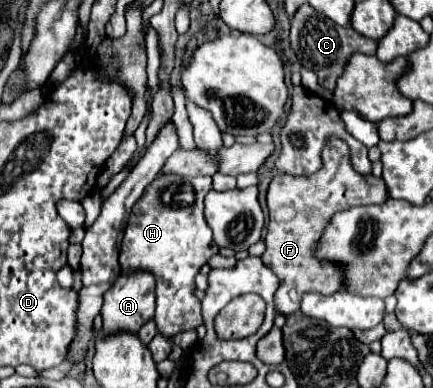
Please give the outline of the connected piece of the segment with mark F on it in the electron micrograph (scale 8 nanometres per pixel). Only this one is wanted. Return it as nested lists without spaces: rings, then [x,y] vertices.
[[[330,139],[326,153],[324,153],[324,167],[322,171],[318,171],[318,175],[310,175],[310,179],[298,179],[292,175],[276,175],[268,187],[268,211],[270,211],[270,223],[268,223],[268,233],[266,233],[266,251],[260,257],[262,263],[266,263],[266,267],[270,267],[276,277],[280,279],[280,285],[276,289],[276,311],[284,317],[296,313],[300,309],[300,301],[304,293],[336,293],[342,289],[342,269],[334,263],[322,263],[318,259],[312,257],[312,245],[320,239],[326,223],[330,223],[330,217],[336,211],[342,209],[350,209],[354,205],[372,205],[372,203],[382,203],[388,197],[386,185],[382,183],[382,179],[376,179],[374,175],[370,177],[362,177],[358,175],[352,165],[350,165],[350,157],[348,157],[348,147],[346,143],[342,143],[340,139]]]

